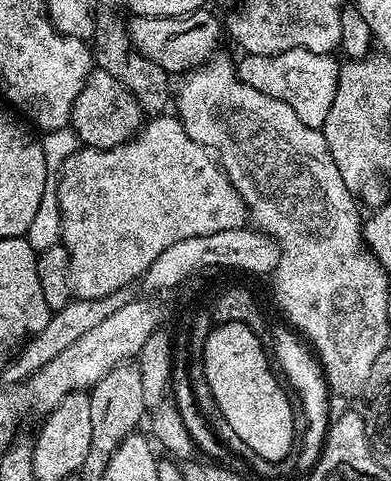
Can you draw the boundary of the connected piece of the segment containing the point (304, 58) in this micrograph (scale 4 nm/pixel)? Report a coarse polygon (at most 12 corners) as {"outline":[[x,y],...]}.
{"outline":[[290,49],[241,54],[238,77],[323,128],[341,64]]}

